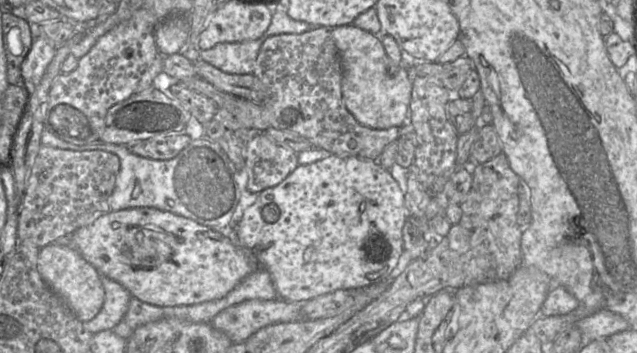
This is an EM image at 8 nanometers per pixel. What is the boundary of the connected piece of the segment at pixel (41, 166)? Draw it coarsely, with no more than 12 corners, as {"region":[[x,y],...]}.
{"region":[[41,144],[17,236],[42,248],[108,212],[119,157]]}

